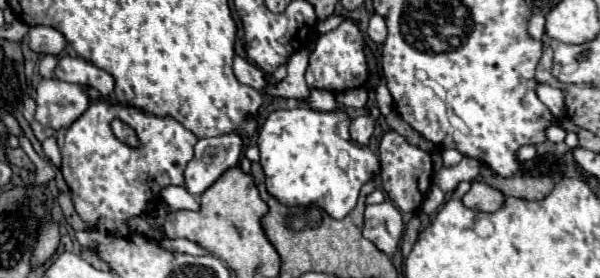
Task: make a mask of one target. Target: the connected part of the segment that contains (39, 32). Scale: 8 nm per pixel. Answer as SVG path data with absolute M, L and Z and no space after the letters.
M32 26L28 30L28 46L38 54L62 54L66 48L64 36L50 26Z

